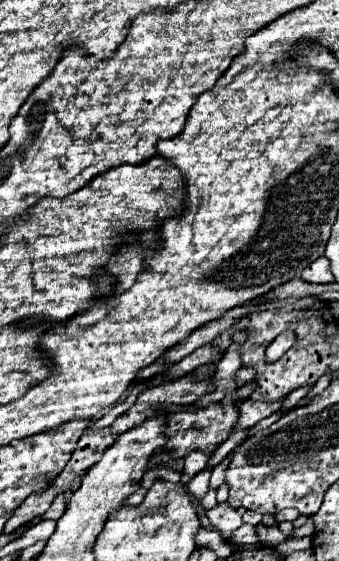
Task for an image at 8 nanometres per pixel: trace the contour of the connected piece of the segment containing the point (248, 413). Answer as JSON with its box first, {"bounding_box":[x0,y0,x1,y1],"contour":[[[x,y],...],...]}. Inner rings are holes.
{"bounding_box":[239,397,283,429],"contour":[[[283,397],[277,401],[243,401],[241,409],[243,409],[243,421],[239,421],[239,429],[251,427],[255,423],[259,423],[261,419],[273,415],[275,411],[281,409]]]}

